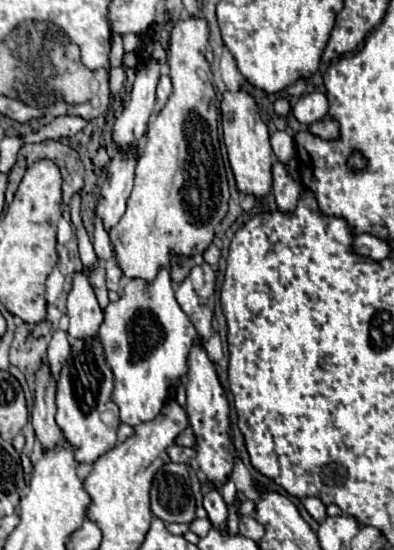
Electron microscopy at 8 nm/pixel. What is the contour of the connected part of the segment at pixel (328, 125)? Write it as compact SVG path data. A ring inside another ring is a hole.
M325 117L325 119L309 125L309 131L311 131L311 133L317 133L317 135L323 137L323 139L333 139L333 137L337 137L337 133L339 133L337 123L335 123L331 117Z

